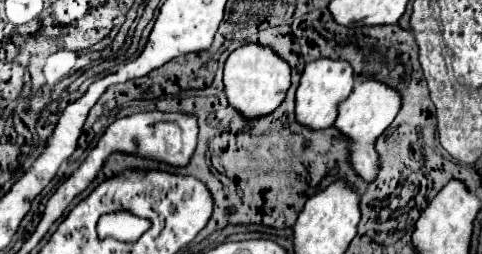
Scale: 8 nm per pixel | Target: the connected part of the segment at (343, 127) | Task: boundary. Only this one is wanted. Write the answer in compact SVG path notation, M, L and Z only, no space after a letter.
M372 78L354 86L352 94L338 108L338 118L336 118L334 126L342 134L350 136L350 142L352 142L350 162L356 168L356 172L368 182L372 182L378 174L378 156L374 152L374 142L394 122L400 108L402 108L402 96L396 90L390 90L390 86L386 86L384 82L378 82Z

